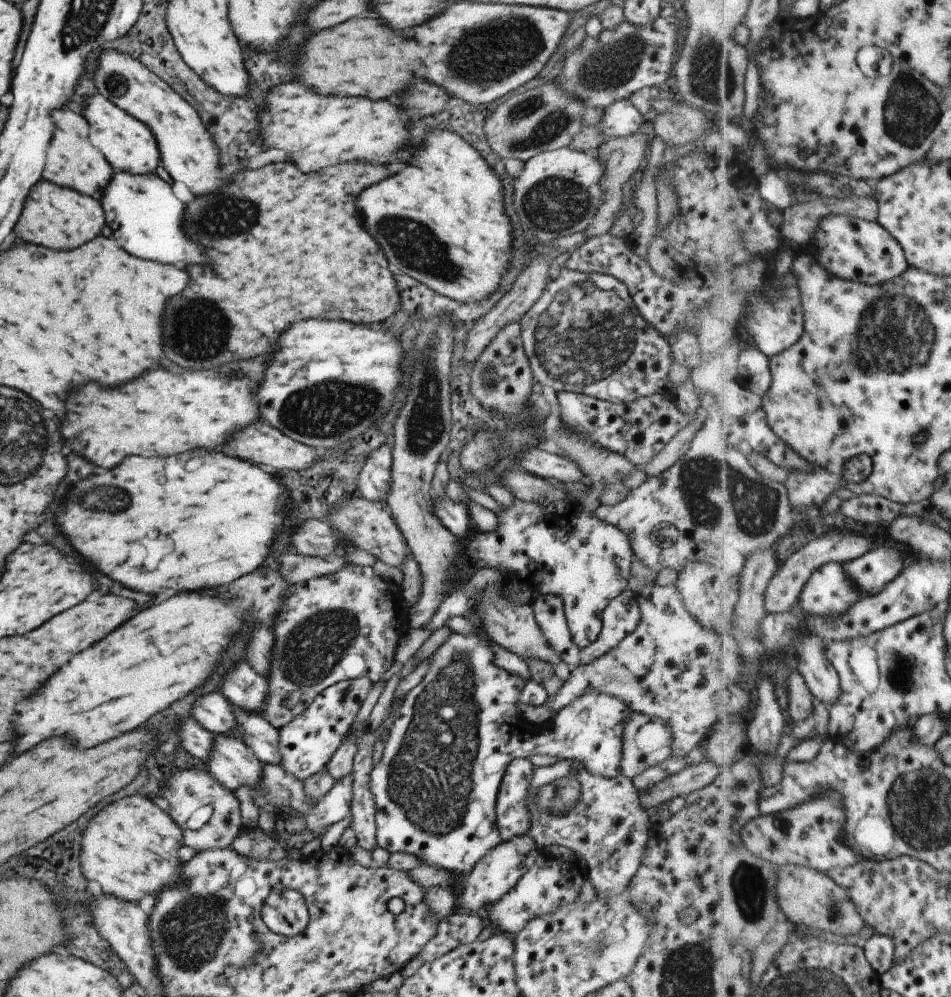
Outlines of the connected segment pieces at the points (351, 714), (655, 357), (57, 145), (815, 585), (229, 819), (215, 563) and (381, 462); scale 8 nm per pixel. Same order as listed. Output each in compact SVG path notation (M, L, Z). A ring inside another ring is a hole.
M366 676L334 683L318 694L302 714L278 729L278 750L282 768L301 781L327 770L330 758L350 731L354 718L372 686L370 678Z
M563 266L559 270L559 275L556 278L548 280L546 288L544 288L544 290L542 291L542 296L540 296L540 299L534 305L532 305L532 308L530 308L530 310L528 310L528 312L526 312L526 314L524 314L524 316L522 316L522 318L519 320L522 326L521 337L523 340L523 347L525 353L529 357L528 362L530 363L530 367L532 368L532 376L534 377L534 380L536 380L540 385L542 385L543 388L554 389L556 393L562 391L572 391L578 394L586 394L588 396L594 396L598 399L602 398L606 401L610 401L614 403L634 401L638 397L652 396L654 392L661 392L661 391L666 391L668 389L673 389L674 385L668 379L668 371L670 370L670 364L672 364L673 362L673 357L671 356L671 348L670 345L668 344L667 339L663 337L660 334L660 332L656 330L656 328L652 328L652 326L650 326L650 324L648 324L648 322L646 322L646 320L642 318L642 314L640 314L640 312L636 310L636 304L634 304L634 300L632 300L632 296L630 296L630 292L628 292L627 286L624 286L624 284L622 284L620 280L618 280L618 278L612 278L612 288L610 288L610 290L604 290L604 288L600 289L594 285L594 283L592 282L592 278L590 278L590 275L591 273L580 272L579 270L568 270L568 268ZM608 380L610 380L610 382L614 382L614 394L610 394L610 392L612 392L612 388L608 390Z
M62 108L54 112L54 120L58 128L50 144L42 178L102 201L104 190L108 188L108 182L112 180L116 169L106 160L100 150L90 144L90 126L81 114L74 114L70 108Z
M830 562L816 570L802 593L799 603L808 612L822 618L838 620L863 598L863 590L848 578L839 562Z
M182 766L178 770L172 768L170 778L160 786L159 796L165 798L169 804L170 818L182 830L182 846L193 849L196 852L205 850L226 849L241 832L244 825L240 818L240 802L235 792L226 790L211 774L193 766ZM204 806L212 806L213 813L207 822L198 830L189 830L185 823L188 818L198 812Z
M192 450L168 458L130 456L124 458L124 462L110 470L106 476L100 474L80 480L68 492L64 508L58 514L58 526L68 536L70 544L86 560L98 564L98 570L112 576L112 580L132 590L160 594L164 590L180 592L218 588L254 572L266 560L274 536L278 536L280 528L284 526L284 512L288 508L290 492L284 484L280 484L274 476L266 474L262 468L240 458L230 458L222 452L214 454L206 450Z
M382 444L378 450L374 450L368 460L364 462L358 476L359 494L372 502L385 502L390 484L392 484L392 446Z

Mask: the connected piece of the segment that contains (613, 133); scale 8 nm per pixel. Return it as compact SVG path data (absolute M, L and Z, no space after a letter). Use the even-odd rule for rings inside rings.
M628 98L605 107L598 125L605 139L622 138L637 133L646 119Z

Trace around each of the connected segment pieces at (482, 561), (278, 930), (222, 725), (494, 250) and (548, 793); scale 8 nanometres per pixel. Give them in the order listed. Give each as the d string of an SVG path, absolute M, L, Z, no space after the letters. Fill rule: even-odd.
M514 498L514 504L504 507L501 506L501 512L498 514L498 527L492 532L482 532L482 530L474 529L472 535L466 540L466 555L470 558L473 566L482 570L482 568L498 568L504 574L504 579L498 582L496 588L498 588L498 594L506 594L508 598L512 598L516 604L520 606L532 606L532 603L536 601L540 595L554 595L562 599L564 605L564 617L566 618L566 625L569 630L572 641L579 647L586 648L590 646L591 642L596 642L598 635L601 631L601 614L604 608L608 606L608 603L616 596L620 596L624 590L628 589L629 572L632 566L632 561L635 559L634 552L630 546L628 536L612 526L600 520L596 517L594 512L586 512L584 506L576 500L556 500L556 502L544 503L544 502L524 502L524 500L518 500Z
M272 890L260 902L264 924L276 934L294 938L304 934L310 920L304 896L298 890Z
M220 692L204 694L202 700L192 706L190 717L196 719L213 735L224 734L224 736L240 738L238 722L232 716L232 705Z
M431 131L421 144L422 150L412 158L406 170L370 186L358 196L356 206L364 216L368 232L382 246L393 274L408 274L436 294L448 296L460 304L482 302L498 290L502 276L512 266L510 236L514 236L514 228L504 210L502 182L484 158L459 134Z
M560 760L554 765L535 767L527 792L530 793L527 797L530 814L528 834L540 850L550 846L564 846L582 856L588 864L588 881L596 890L597 896L616 896L629 888L630 881L640 868L652 826L650 813L640 806L640 791L636 790L631 779L621 774L614 778L604 778L590 774L586 768L578 767L576 762Z

